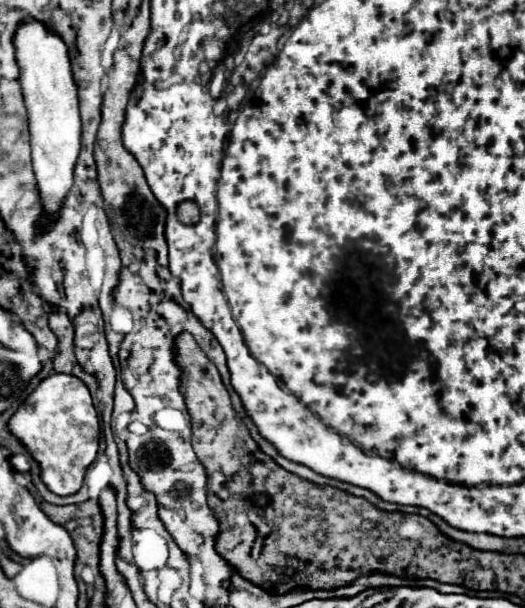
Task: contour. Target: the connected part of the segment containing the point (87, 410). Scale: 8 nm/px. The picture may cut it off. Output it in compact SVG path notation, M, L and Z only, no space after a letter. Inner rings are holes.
M52 373L24 399L6 423L8 431L28 449L40 467L40 477L56 495L72 495L82 487L84 473L98 451L100 423L86 385L62 373Z

